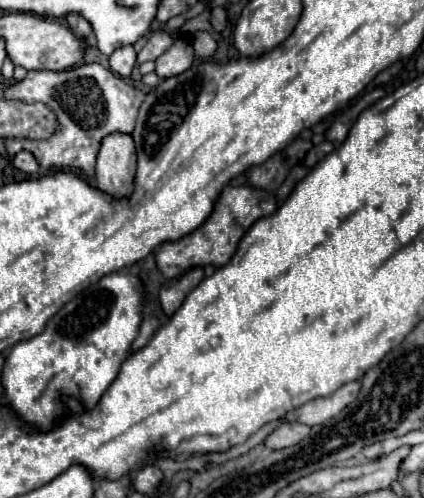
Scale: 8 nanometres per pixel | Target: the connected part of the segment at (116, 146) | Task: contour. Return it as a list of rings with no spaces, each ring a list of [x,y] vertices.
[[[109,133],[101,139],[97,155],[97,187],[113,197],[127,197],[133,191],[137,169],[135,143],[129,133]]]

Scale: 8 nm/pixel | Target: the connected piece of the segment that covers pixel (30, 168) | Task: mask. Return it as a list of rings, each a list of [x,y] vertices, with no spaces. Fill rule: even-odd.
[[[19,151],[15,157],[13,157],[13,165],[19,169],[19,171],[23,171],[23,173],[27,173],[27,175],[35,175],[37,171],[39,171],[39,163],[35,161],[35,157],[29,153],[29,151]]]

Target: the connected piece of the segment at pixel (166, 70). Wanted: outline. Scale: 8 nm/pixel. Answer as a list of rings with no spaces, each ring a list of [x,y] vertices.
[[[179,37],[163,55],[157,57],[155,73],[161,79],[179,75],[191,67],[193,59],[195,59],[195,51],[193,51],[191,41],[187,37]]]

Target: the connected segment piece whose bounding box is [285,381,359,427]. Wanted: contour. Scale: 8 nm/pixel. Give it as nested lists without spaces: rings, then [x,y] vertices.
[[[357,381],[347,383],[341,389],[337,389],[331,397],[313,399],[313,401],[301,405],[299,409],[291,411],[285,417],[285,421],[293,421],[293,417],[295,417],[297,423],[303,423],[303,425],[309,425],[309,427],[319,425],[319,423],[335,417],[335,413],[341,413],[351,401],[355,401],[357,393],[359,393],[359,383]]]

